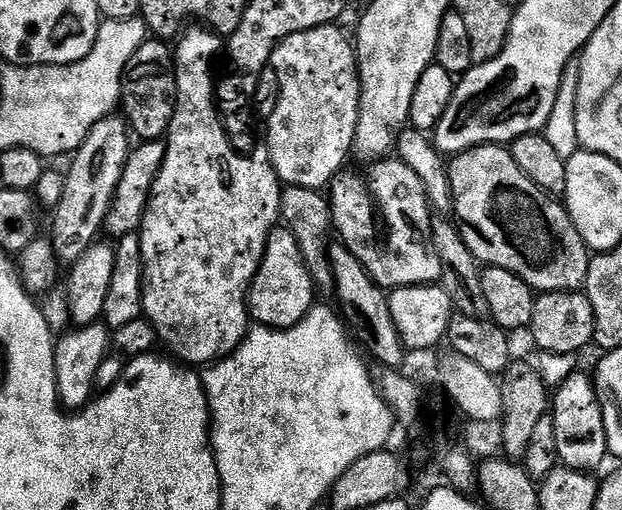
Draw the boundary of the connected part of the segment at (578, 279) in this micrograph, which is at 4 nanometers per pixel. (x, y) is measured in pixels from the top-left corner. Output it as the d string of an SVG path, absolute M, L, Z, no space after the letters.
M494 144L498 164L498 230L484 230L482 244L498 244L498 254L484 254L484 264L504 268L527 282L536 292L581 291L586 284L592 251L584 244L576 224L557 197L542 198L541 189L521 170L505 145Z

